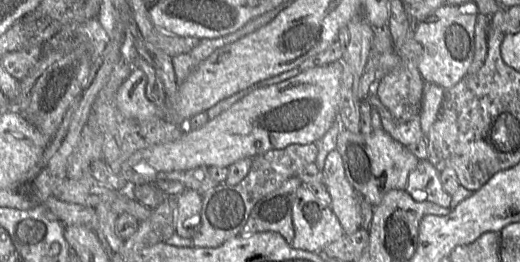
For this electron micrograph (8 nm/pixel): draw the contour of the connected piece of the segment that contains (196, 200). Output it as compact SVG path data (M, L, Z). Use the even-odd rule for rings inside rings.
M185 190L176 196L175 233L192 238L201 223L202 195L194 190Z

